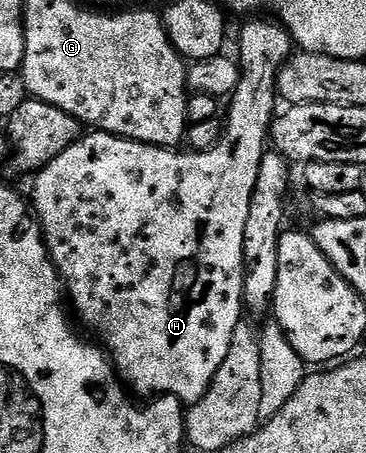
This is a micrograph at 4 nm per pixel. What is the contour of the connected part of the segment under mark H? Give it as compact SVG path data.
M250 19L250 20L247 20L247 21L250 21L250 22L248 22L248 23L247 23L247 25L246 25L246 26L244 26L244 27L243 27L243 29L242 29L242 33L241 33L241 32L240 32L240 36L239 36L239 37L238 37L238 45L237 45L237 48L236 48L236 60L237 60L237 62L238 62L238 64L239 64L239 66L240 66L240 69L241 69L241 73L240 73L240 76L239 76L239 78L238 78L238 85L237 85L237 87L236 87L236 88L235 88L235 89L234 89L234 92L233 92L233 94L232 94L232 100L231 100L231 101L230 101L230 102L229 102L229 104L230 104L230 103L231 103L231 105L230 105L230 114L228 114L228 115L227 115L227 117L224 117L224 132L223 132L223 134L222 134L222 137L221 137L221 139L220 139L220 140L219 140L219 141L218 141L218 145L217 145L217 146L216 146L216 147L212 147L212 148L211 148L211 149L209 149L209 150L208 150L208 151L204 151L204 152L203 152L203 153L196 153L196 152L193 152L193 151L185 151L185 152L186 152L186 153L178 153L178 152L182 152L182 151L175 151L175 150L174 150L174 149L162 149L162 148L160 148L160 147L159 147L159 145L145 145L145 144L144 144L144 143L140 143L140 142L139 142L139 141L129 141L129 139L127 139L127 137L117 137L117 136L116 136L116 135L112 135L112 134L111 134L111 133L99 133L99 132L97 132L97 131L90 131L90 132L87 132L87 133L86 133L86 134L85 134L85 135L83 135L83 136L81 136L81 137L79 137L79 138L78 138L78 141L77 141L77 142L76 142L76 143L72 143L72 147L68 147L68 151L64 151L64 152L63 152L63 153L61 153L61 154L60 154L60 155L56 155L56 159L52 159L52 160L51 160L51 161L50 161L50 163L49 163L49 165L47 165L47 166L46 166L46 168L45 168L45 170L44 170L44 171L42 171L42 172L39 172L39 173L38 173L38 174L37 174L37 177L36 177L36 180L38 180L38 186L36 186L36 187L35 187L35 189L34 189L34 201L33 201L33 197L32 197L32 209L33 209L33 212L34 212L34 213L35 213L35 214L36 214L36 220L37 220L37 222L38 222L38 224L39 224L39 225L41 225L41 227L42 227L42 238L43 238L43 239L45 239L45 240L46 240L46 249L47 249L47 251L49 251L49 253L50 253L50 258L51 258L51 259L52 259L52 263L53 263L53 264L54 264L54 265L55 265L55 267L57 267L57 269L58 269L58 275L59 275L59 277L61 277L61 279L62 279L62 284L63 284L63 286L64 286L64 293L65 293L65 296L66 296L66 297L67 297L67 298L68 298L68 301L69 301L69 304L70 304L70 305L71 305L71 306L72 306L72 309L73 309L73 305L72 305L72 304L74 304L74 309L75 309L75 311L76 311L76 312L78 312L78 317L79 317L79 319L80 319L80 320L82 320L82 321L83 321L83 323L84 323L84 324L86 324L86 325L87 325L87 327L88 327L88 328L90 328L90 329L91 329L91 331L92 331L92 332L94 332L94 333L95 333L95 335L96 335L96 336L98 336L98 337L99 337L99 339L98 339L98 338L97 338L97 340L98 340L98 341L99 341L99 342L100 342L100 345L101 345L101 348L102 348L102 349L103 349L103 350L105 350L105 352L106 352L106 353L107 353L107 354L108 354L108 356L109 356L109 358L110 358L110 360L111 360L111 362L112 362L112 364L113 364L113 366L114 366L114 368L115 368L115 370L116 370L116 372L117 372L117 374L118 374L118 376L119 376L119 378L121 378L121 380L122 380L122 381L123 381L123 382L125 382L125 384L126 384L126 385L127 385L127 386L129 386L129 388L130 388L130 389L131 389L131 390L133 390L133 392L134 392L134 393L135 393L135 394L137 394L137 393L136 393L136 392L138 392L138 393L150 393L150 394L149 394L149 395L169 395L169 396L171 396L171 397L177 397L177 398L178 398L178 400L179 400L179 401L181 401L181 402L182 402L182 404L183 404L183 406L186 406L186 407L189 407L189 406L192 406L192 405L195 405L195 404L197 404L197 402L198 402L198 401L199 401L199 400L200 400L200 399L201 399L201 397L202 397L202 396L204 396L204 394L205 394L205 393L206 393L206 392L207 392L207 391L208 391L208 389L209 389L209 385L210 385L210 381L211 381L211 380L212 380L212 379L213 379L213 377L214 377L214 376L215 376L215 375L216 375L216 373L217 373L217 372L218 372L218 371L219 371L219 369L220 369L220 365L221 365L221 364L222 364L222 363L224 363L224 359L225 359L225 356L226 356L226 355L228 355L228 349L229 349L229 347L230 347L230 344L231 344L231 343L232 343L232 337L233 337L233 332L234 332L234 331L236 331L236 327L237 327L237 325L238 325L238 323L239 323L239 322L241 322L241 321L242 321L242 320L243 320L243 317L244 317L244 306L243 306L243 304L242 304L242 284L243 284L243 283L244 283L244 275L245 275L245 274L246 274L246 268L245 268L245 267L244 267L244 223L248 223L248 207L249 207L249 206L250 206L250 204L251 204L251 203L252 203L252 191L253 191L253 190L254 190L254 188L255 188L255 187L256 187L256 179L257 179L257 178L258 178L258 172L259 172L259 171L260 171L260 163L261 163L261 162L262 162L262 156L264 156L264 155L265 155L265 153L266 153L266 152L268 152L268 117L267 117L267 121L266 121L266 113L270 113L270 112L271 112L271 113L270 113L270 114L273 114L273 113L274 113L274 112L275 112L275 109L274 109L274 101L275 101L275 102L276 102L276 90L277 90L277 88L278 88L278 72L280 72L280 70L281 70L281 69L282 69L282 68L284 68L284 66L285 66L285 65L286 65L286 63L287 63L287 61L289 61L289 60L290 60L290 58L291 58L291 56L292 56L292 38L291 38L291 35L290 35L290 32L289 32L289 31L288 31L288 30L287 30L287 29L286 29L286 27L285 27L285 25L283 25L283 24L282 24L282 22L281 22L281 21L279 21L279 20L277 20L277 19L269 19L269 20L270 20L270 21L258 21L258 20L262 20L262 19Z

